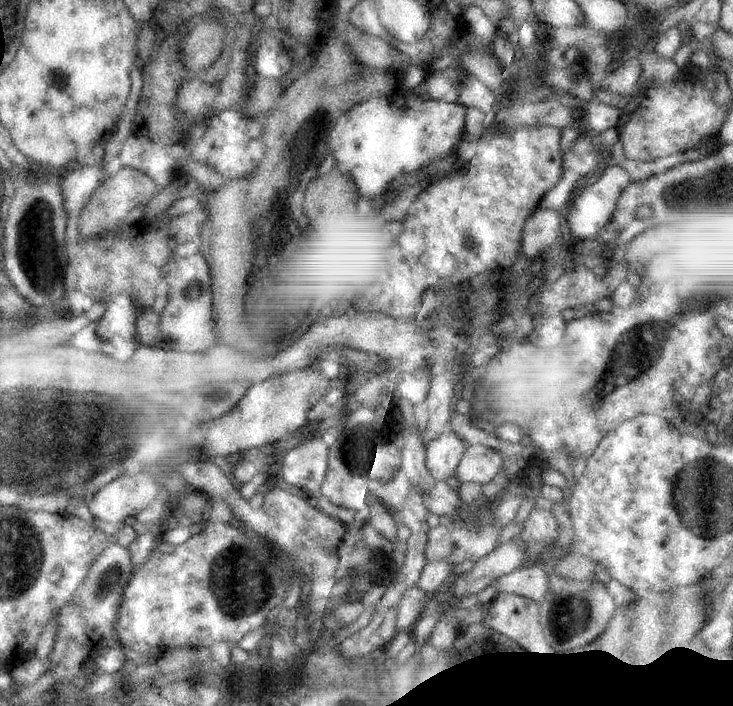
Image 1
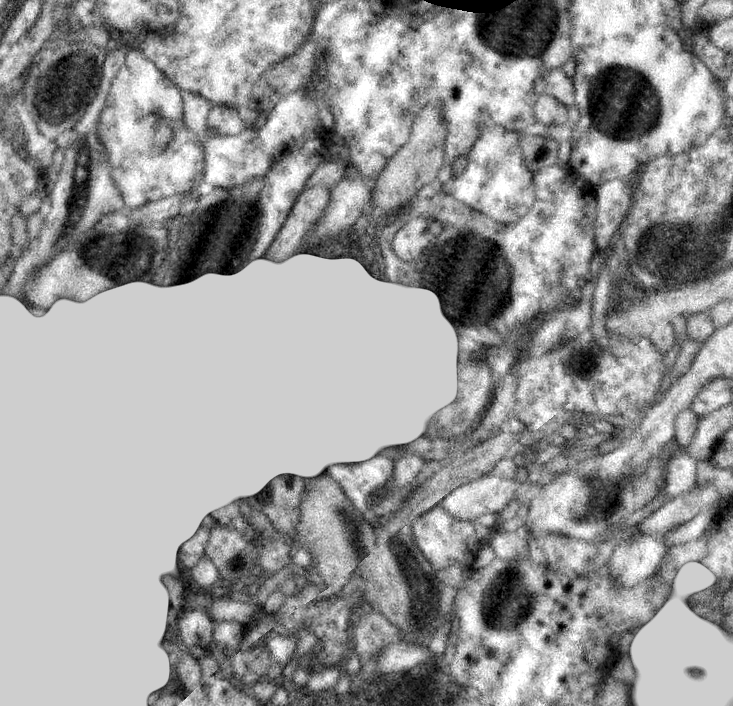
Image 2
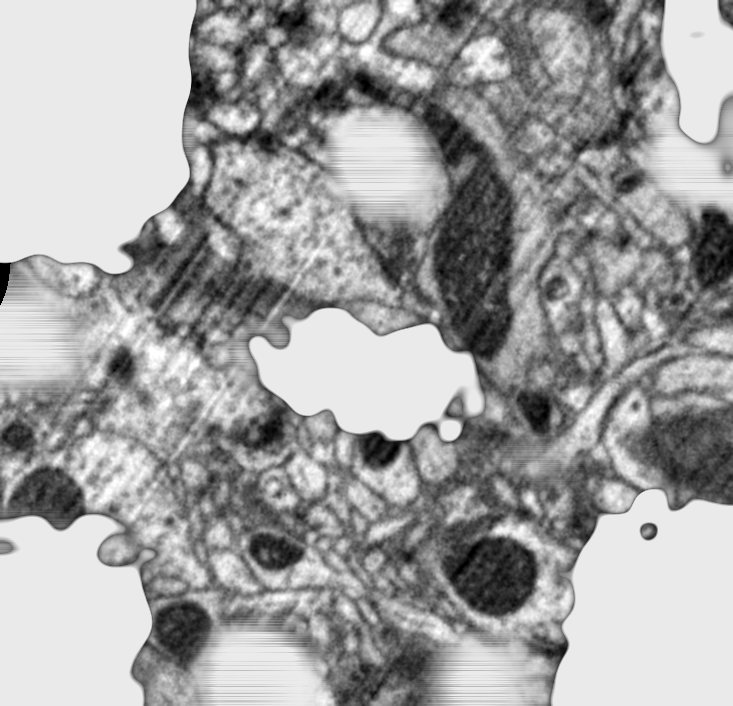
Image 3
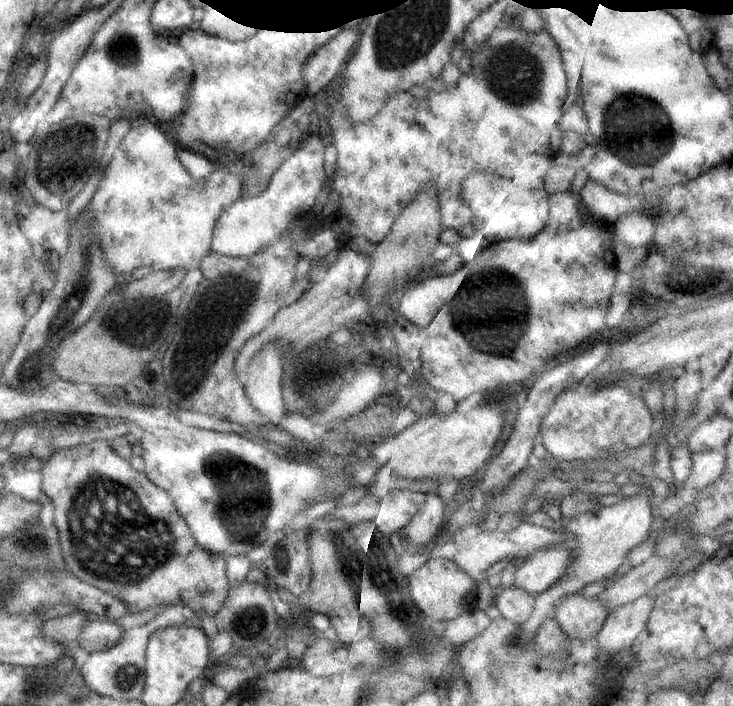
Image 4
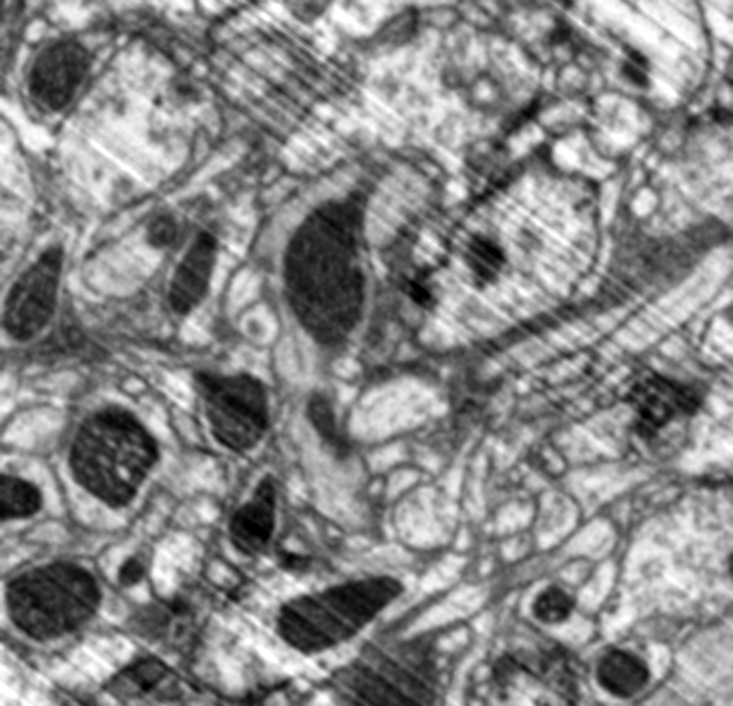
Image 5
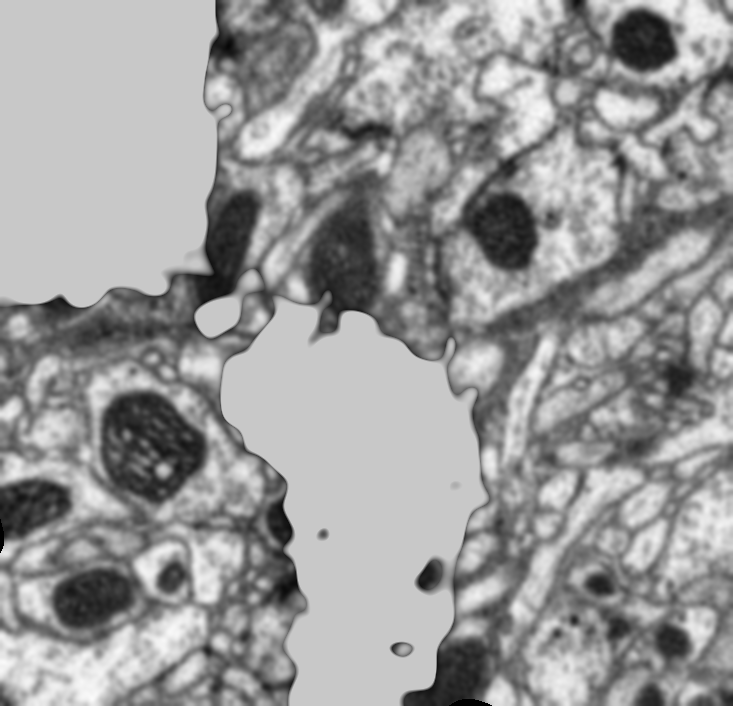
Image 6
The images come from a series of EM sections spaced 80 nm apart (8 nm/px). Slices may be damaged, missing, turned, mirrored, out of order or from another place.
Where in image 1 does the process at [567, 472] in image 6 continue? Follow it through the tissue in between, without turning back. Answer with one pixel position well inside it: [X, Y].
[441, 457]

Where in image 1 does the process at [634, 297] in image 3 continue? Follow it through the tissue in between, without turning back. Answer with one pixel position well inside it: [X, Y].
[118, 325]

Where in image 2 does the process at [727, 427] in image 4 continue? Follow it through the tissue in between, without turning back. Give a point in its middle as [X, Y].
[717, 395]

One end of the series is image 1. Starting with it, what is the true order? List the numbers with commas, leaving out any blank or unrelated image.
1, 3, 5, 6, 4, 2

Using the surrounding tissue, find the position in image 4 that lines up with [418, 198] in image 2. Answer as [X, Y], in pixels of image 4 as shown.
[423, 258]

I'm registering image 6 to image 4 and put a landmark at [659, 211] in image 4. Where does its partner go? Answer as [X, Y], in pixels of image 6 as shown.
[666, 119]

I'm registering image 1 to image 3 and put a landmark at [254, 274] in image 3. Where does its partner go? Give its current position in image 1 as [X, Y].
[508, 251]

